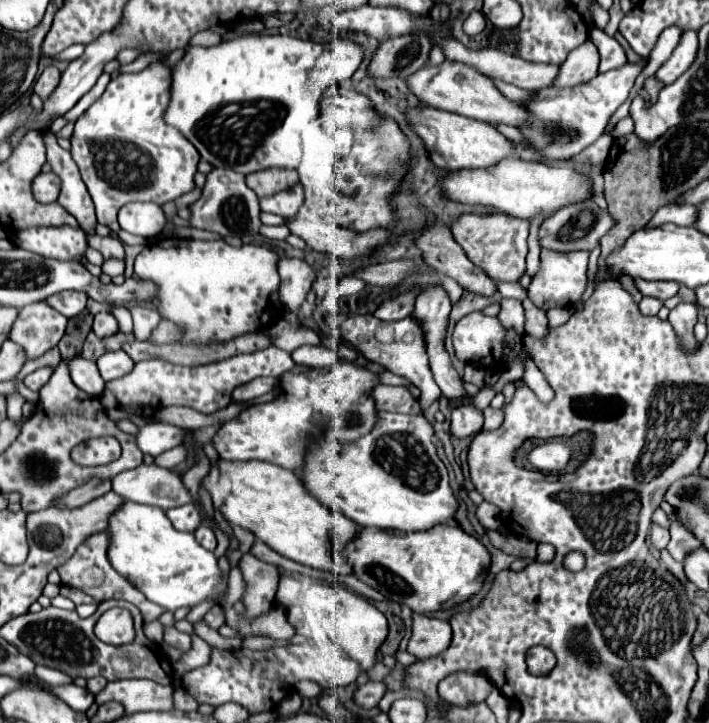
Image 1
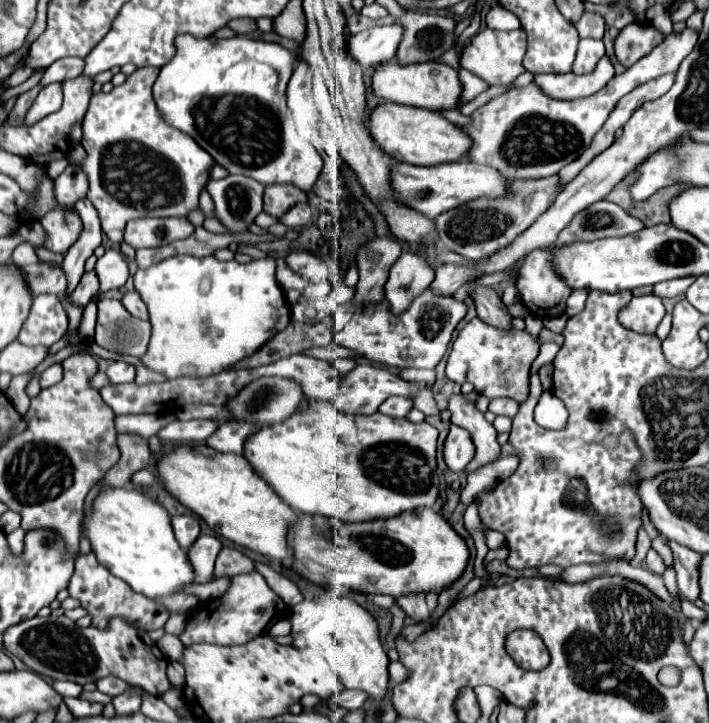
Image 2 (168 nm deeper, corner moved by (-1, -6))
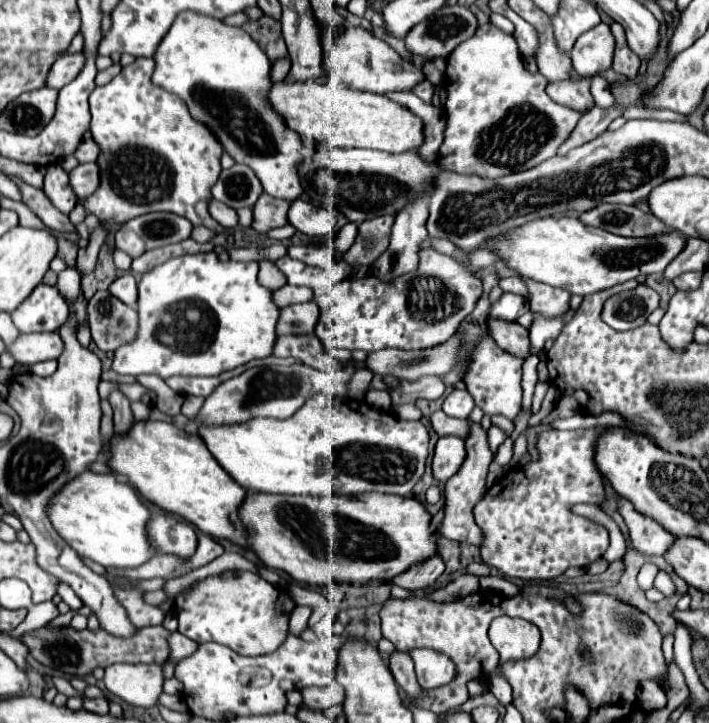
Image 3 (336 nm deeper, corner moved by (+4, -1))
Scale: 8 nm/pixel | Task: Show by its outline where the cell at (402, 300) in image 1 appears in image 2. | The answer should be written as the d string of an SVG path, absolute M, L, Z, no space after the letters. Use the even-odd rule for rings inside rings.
M412 251L402 253L386 283L386 299L392 315L404 313L412 301L430 287L432 279L434 267L428 263L426 255L412 255Z

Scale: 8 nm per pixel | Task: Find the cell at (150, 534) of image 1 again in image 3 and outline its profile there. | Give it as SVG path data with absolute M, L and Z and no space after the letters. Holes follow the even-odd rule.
M85 470L67 482L45 508L57 534L81 556L105 568L135 568L155 556L147 542L147 522L151 518L147 506L137 492L119 482L113 474L95 474Z

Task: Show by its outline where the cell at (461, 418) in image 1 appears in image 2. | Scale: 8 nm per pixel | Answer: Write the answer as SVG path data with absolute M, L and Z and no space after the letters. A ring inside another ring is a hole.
M450 425L450 433L444 443L444 461L452 471L462 471L474 459L476 447L466 429Z

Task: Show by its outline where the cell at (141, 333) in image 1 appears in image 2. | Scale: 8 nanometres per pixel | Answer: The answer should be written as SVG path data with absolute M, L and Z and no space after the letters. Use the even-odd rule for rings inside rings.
M134 291L134 293L128 293L128 295L124 295L124 299L122 299L122 305L126 307L126 311L130 313L130 315L134 315L134 317L138 317L138 319L148 319L148 311L146 311L146 305L144 305L144 301L140 299L140 295Z

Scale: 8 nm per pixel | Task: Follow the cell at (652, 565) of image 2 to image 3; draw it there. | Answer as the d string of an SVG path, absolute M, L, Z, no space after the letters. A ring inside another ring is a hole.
M643 564L641 572L639 572L639 576L637 576L639 588L641 588L643 592L647 592L647 590L653 586L653 580L655 580L657 572L659 572L659 570L657 570L657 566L653 566L653 564Z

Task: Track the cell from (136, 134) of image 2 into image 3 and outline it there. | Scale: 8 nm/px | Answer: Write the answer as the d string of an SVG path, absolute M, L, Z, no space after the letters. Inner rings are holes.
M135 58L135 62L125 66L109 84L95 88L89 96L93 116L91 134L101 146L97 160L101 168L101 186L91 198L85 200L85 208L101 222L113 220L115 226L147 212L173 212L187 218L193 226L207 226L209 230L215 230L215 234L223 234L225 228L219 226L207 210L213 198L211 188L221 174L219 158L223 154L223 146L203 122L197 122L189 114L187 104L177 98L177 94L171 94L151 82L153 68L153 58Z

